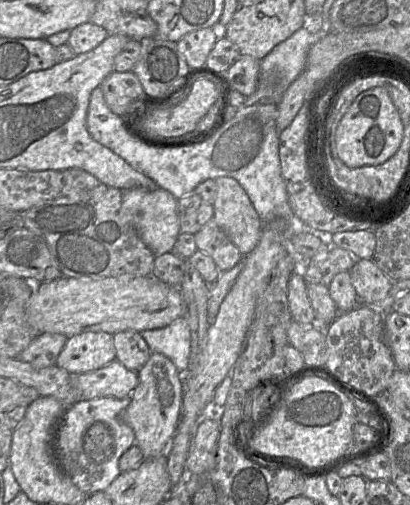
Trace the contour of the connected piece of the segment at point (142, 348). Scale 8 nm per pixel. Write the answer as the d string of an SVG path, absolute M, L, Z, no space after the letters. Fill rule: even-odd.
M127 330L113 334L116 360L126 368L138 371L148 361L151 350L140 332Z

